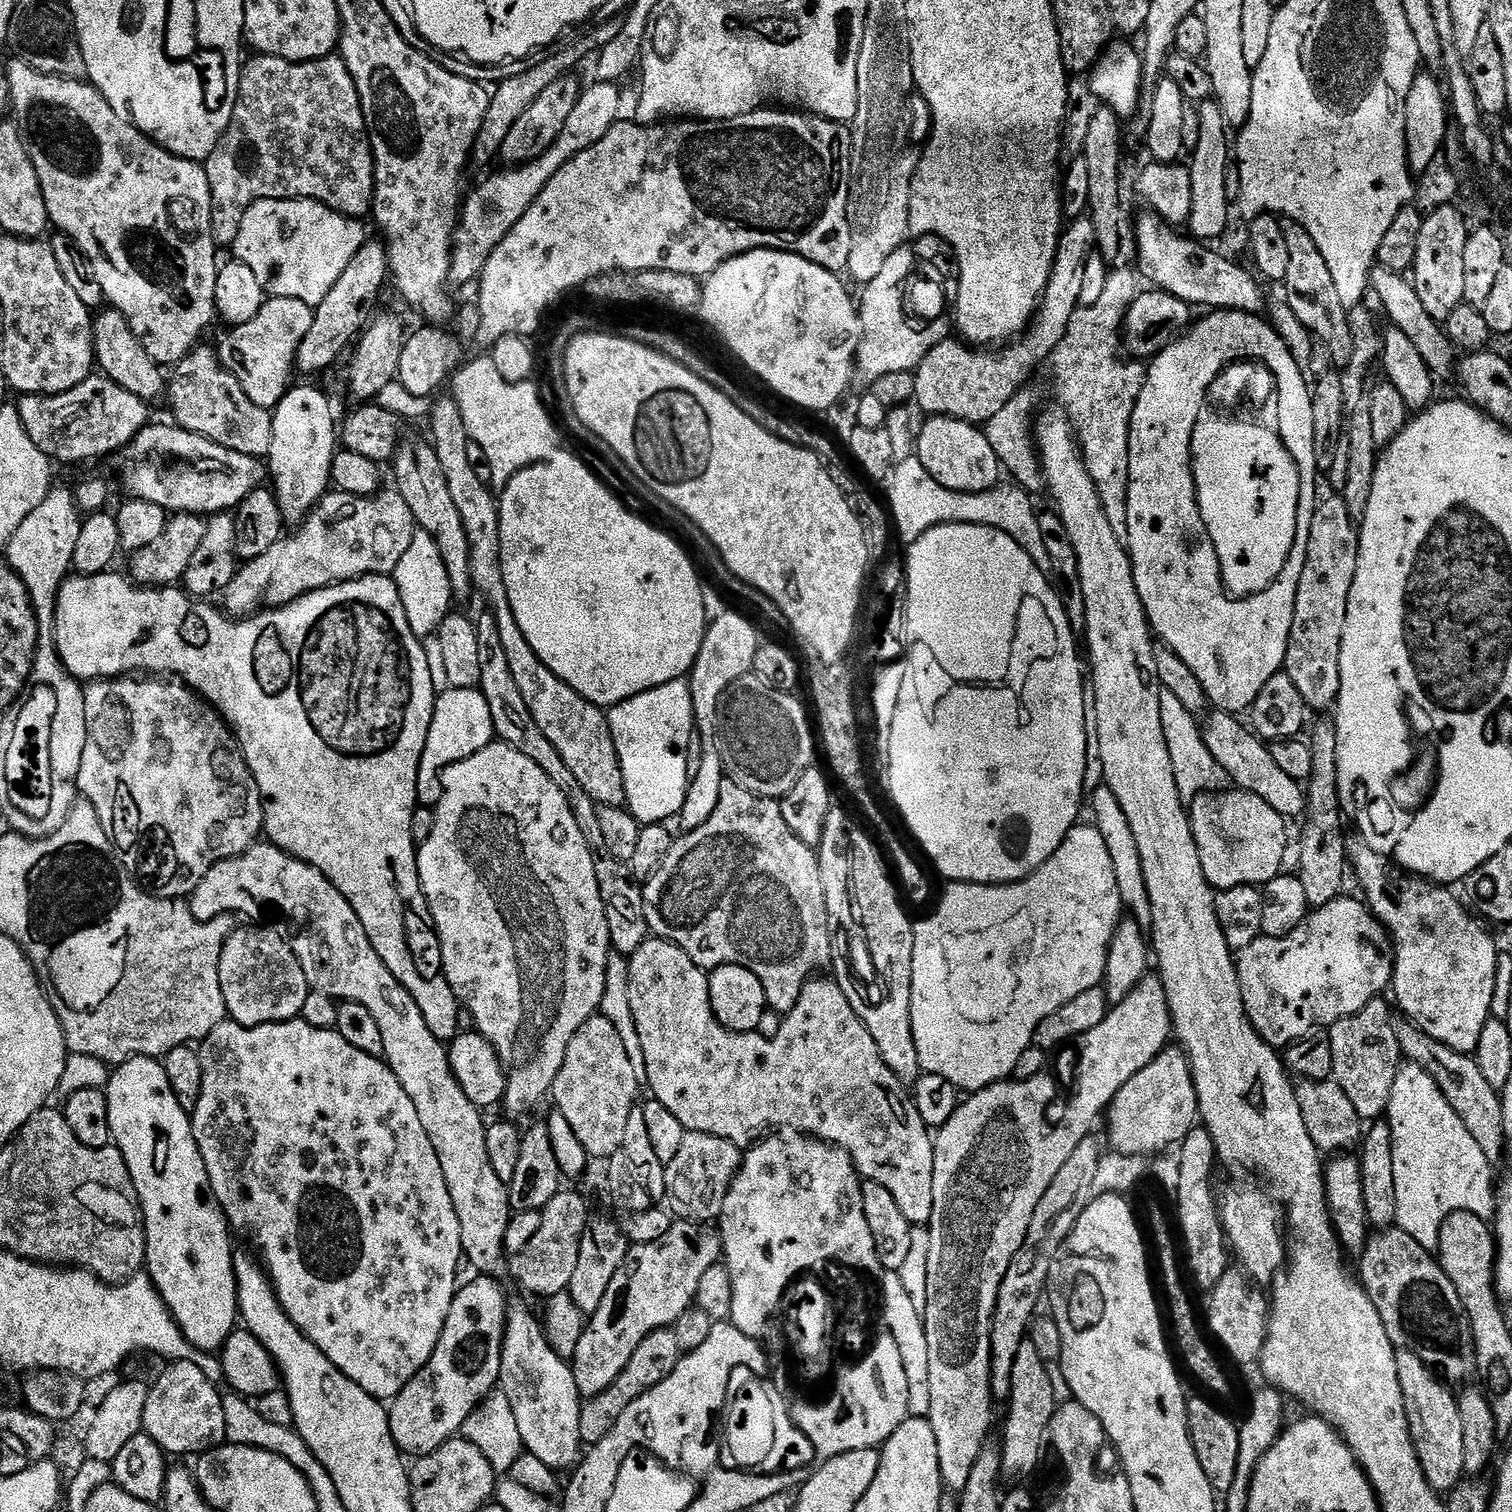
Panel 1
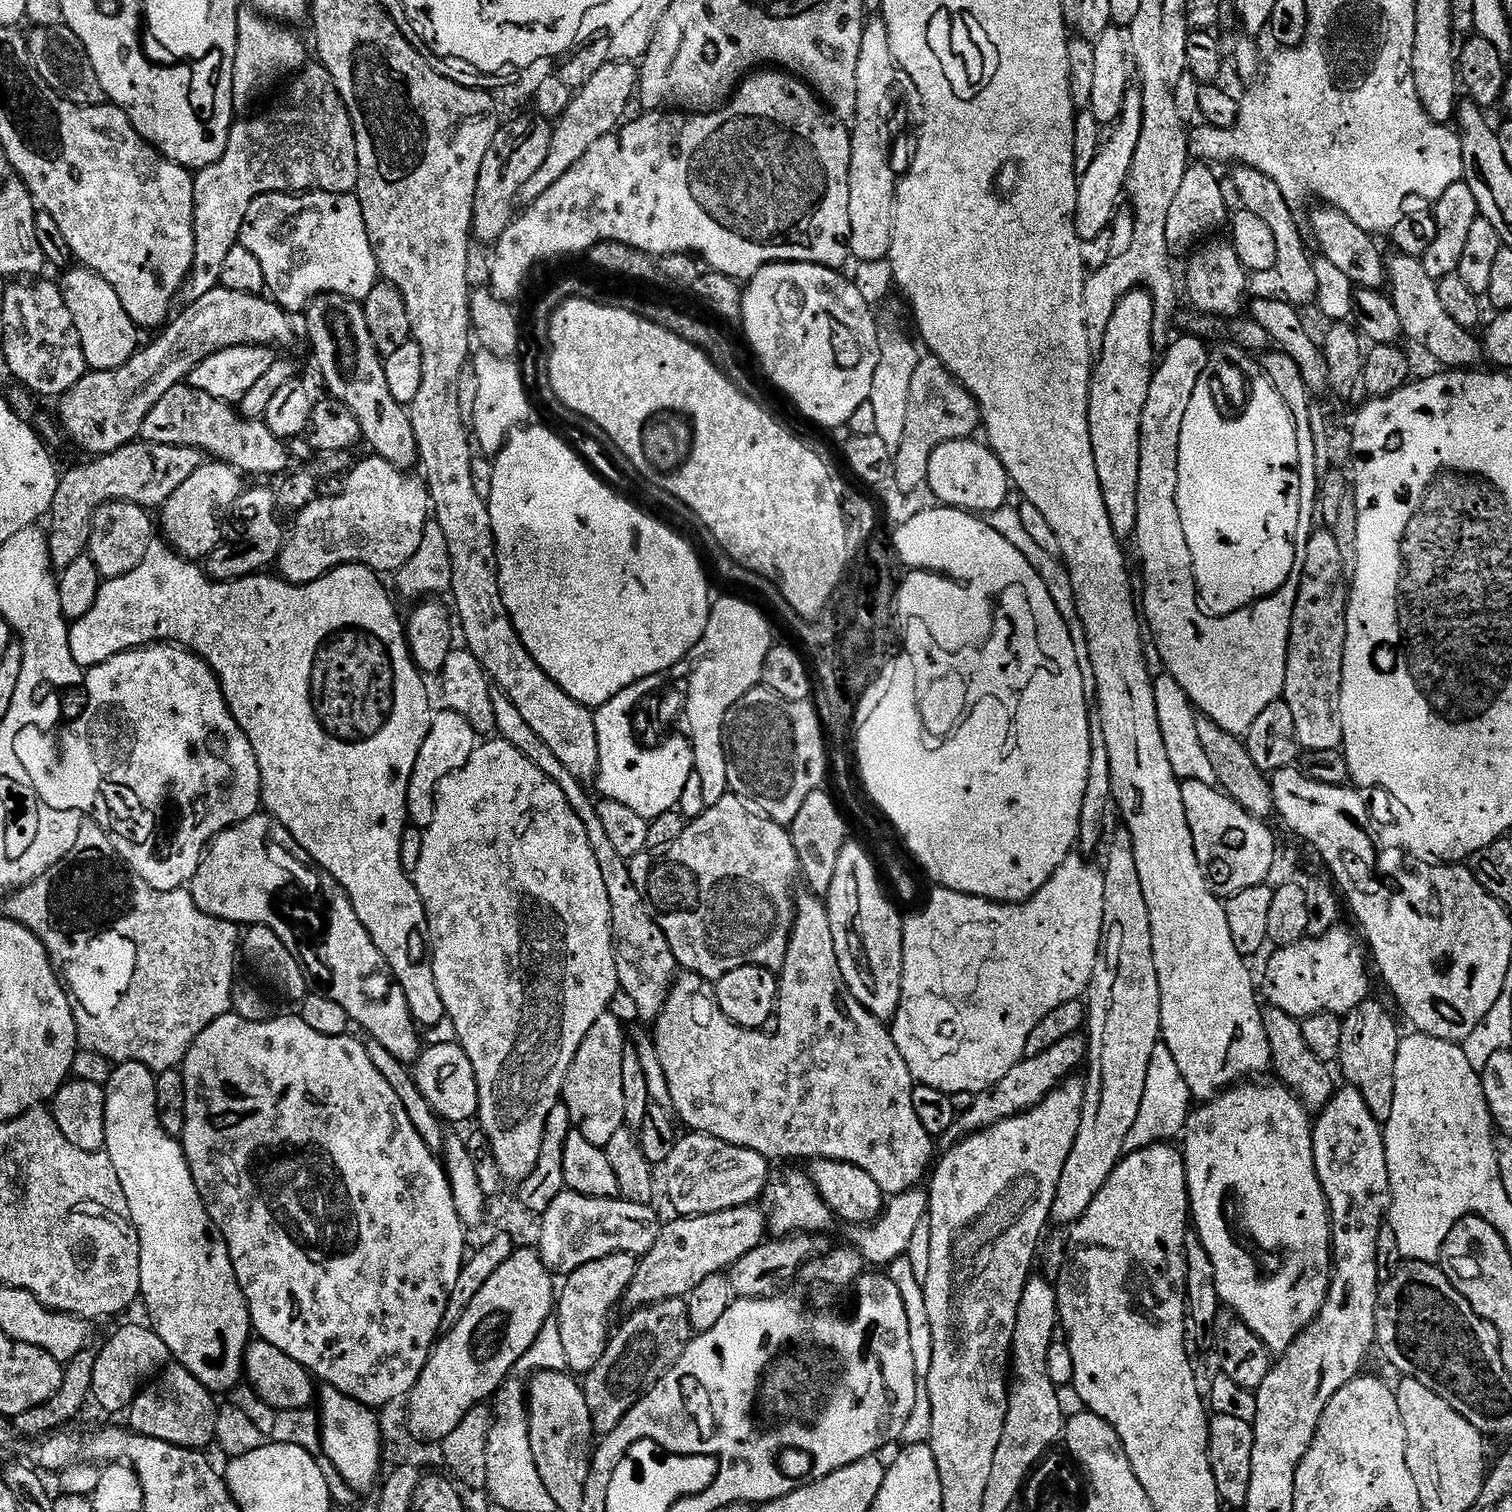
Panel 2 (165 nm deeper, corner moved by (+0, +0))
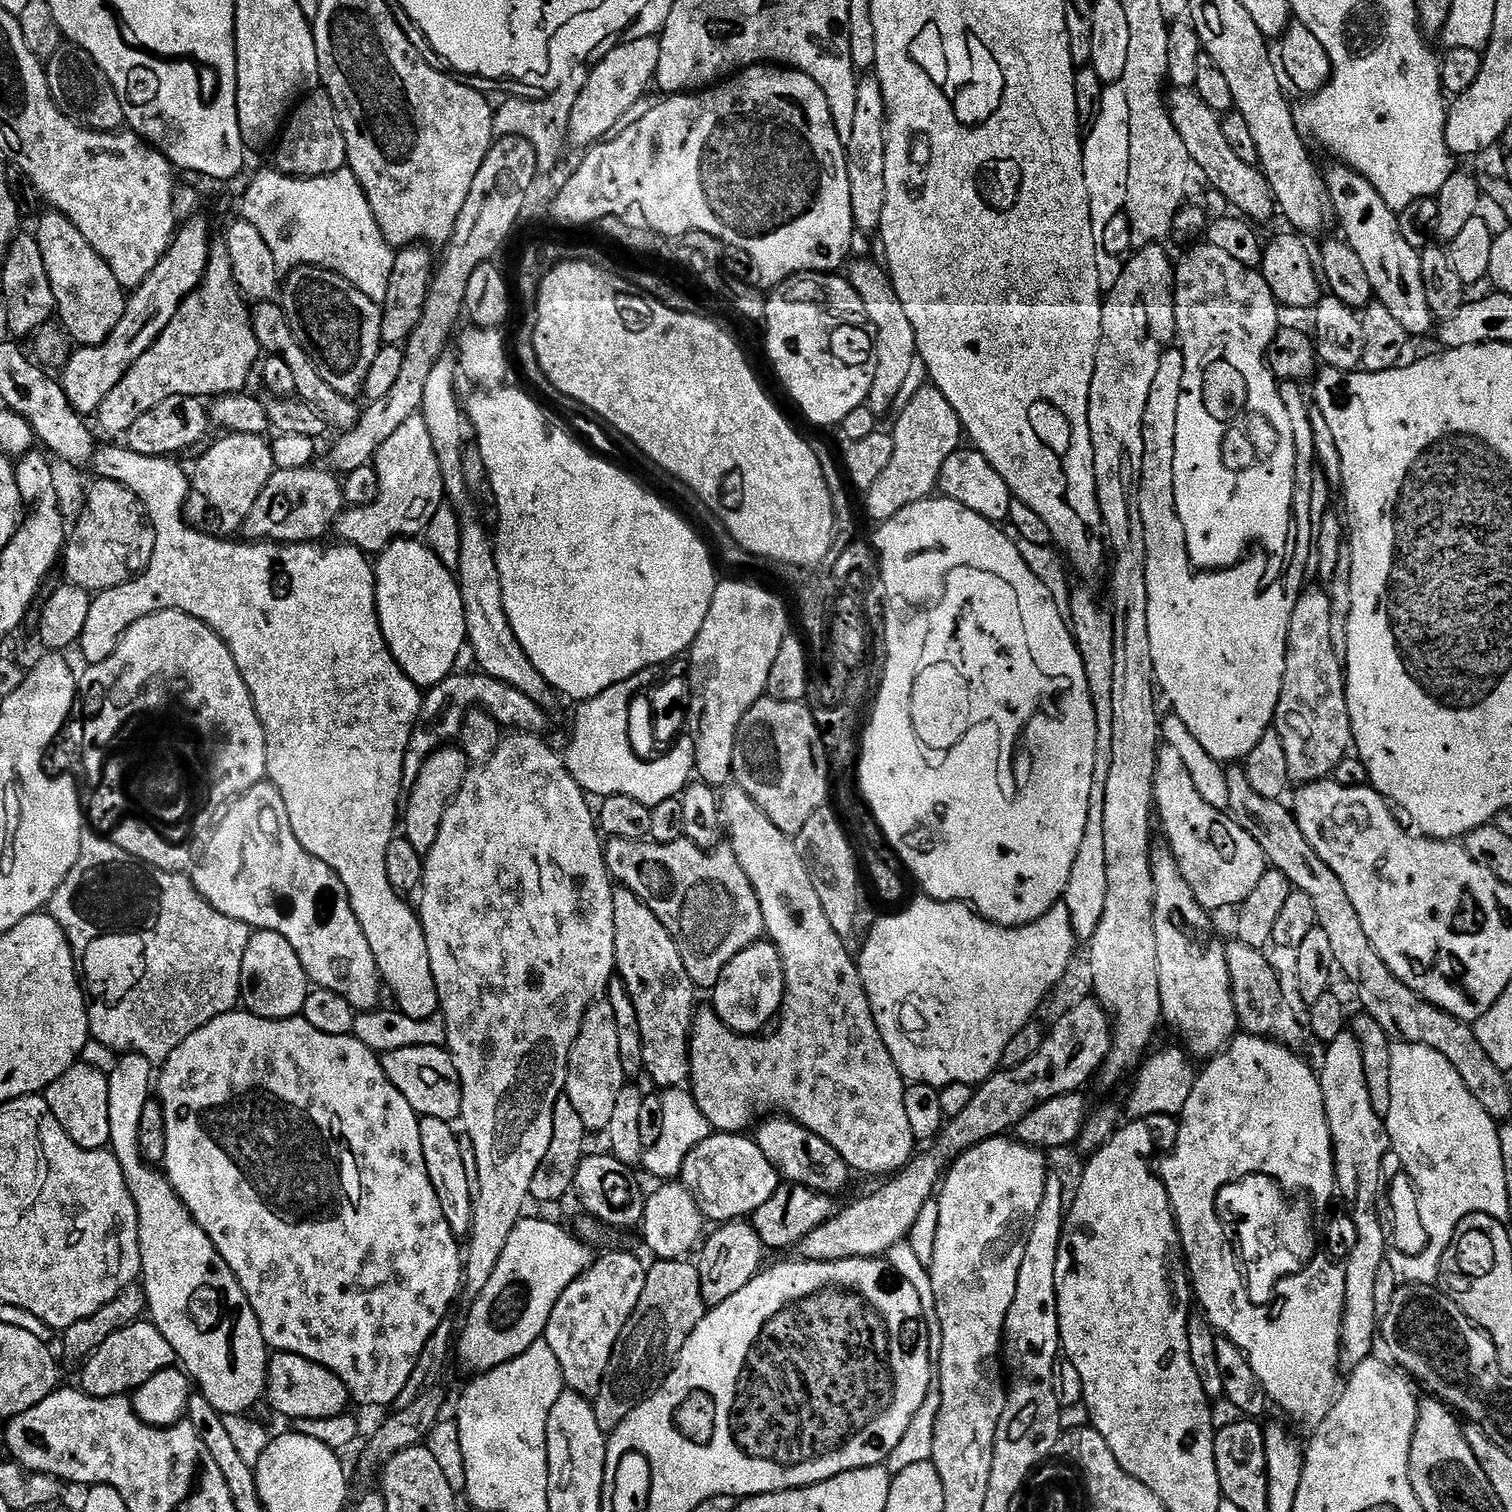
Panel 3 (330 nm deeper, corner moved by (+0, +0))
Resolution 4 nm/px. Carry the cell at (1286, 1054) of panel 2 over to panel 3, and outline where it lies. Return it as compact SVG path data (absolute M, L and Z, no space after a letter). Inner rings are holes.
M1233 939L1233 944L1226 947L1226 962L1230 970L1232 983L1232 1001L1236 1007L1239 1027L1249 1036L1266 1036L1279 1040L1281 1044L1297 1046L1306 1036L1306 1028L1296 1017L1284 988L1280 985L1280 976L1276 968L1264 957L1265 953L1254 946L1246 946L1240 939Z

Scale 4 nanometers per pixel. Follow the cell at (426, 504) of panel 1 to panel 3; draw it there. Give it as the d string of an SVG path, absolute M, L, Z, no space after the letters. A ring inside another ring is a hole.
M296 268L287 273L282 280L282 307L286 318L292 327L292 333L298 338L298 342L306 350L306 354L312 359L312 364L318 370L318 374L338 394L356 398L364 391L364 379L374 362L374 358L380 353L382 341L382 308L375 304L362 290L358 290L346 278L339 276L337 272L331 272L325 268Z

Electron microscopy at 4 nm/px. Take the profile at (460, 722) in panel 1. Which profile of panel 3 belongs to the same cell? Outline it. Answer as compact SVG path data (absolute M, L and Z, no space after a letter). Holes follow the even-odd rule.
M456 746L441 748L420 768L418 778L410 785L410 792L412 792L410 800L408 802L407 799L402 810L402 836L409 840L414 850L426 854L432 849L434 842L438 842L438 830L442 826L442 818L449 804L460 793L460 788L468 779L469 771L468 755Z

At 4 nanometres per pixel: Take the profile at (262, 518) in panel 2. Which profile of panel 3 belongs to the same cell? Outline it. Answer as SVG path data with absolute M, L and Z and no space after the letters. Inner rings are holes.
M324 466L316 467L273 472L270 482L262 494L258 494L258 502L254 502L254 510L250 510L243 525L248 535L245 537L249 541L279 542L283 545L310 544L320 542L331 528L333 531L346 508L344 490L337 473Z

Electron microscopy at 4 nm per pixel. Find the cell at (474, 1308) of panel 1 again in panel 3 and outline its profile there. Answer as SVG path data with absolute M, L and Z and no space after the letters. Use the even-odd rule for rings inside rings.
M521 1218L514 1226L510 1238L506 1242L506 1250L502 1250L502 1258L498 1258L498 1266L494 1266L494 1274L490 1274L490 1282L486 1282L486 1290L476 1301L471 1303L472 1310L468 1314L468 1325L464 1333L458 1336L458 1356L473 1369L473 1373L491 1372L492 1369L518 1358L536 1340L541 1339L548 1325L550 1314L562 1298L566 1286L578 1279L592 1265L594 1252L587 1243L568 1232L560 1224L552 1220L528 1220Z

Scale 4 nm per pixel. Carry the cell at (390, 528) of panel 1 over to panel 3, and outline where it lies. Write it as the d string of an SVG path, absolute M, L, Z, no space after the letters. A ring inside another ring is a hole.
M423 415L406 418L406 422L398 426L398 431L378 450L374 467L380 487L377 500L345 511L338 524L338 532L340 528L344 535L343 543L365 554L379 554L396 540L427 533L430 518L446 504L438 454L434 454L434 442L430 430L426 430Z

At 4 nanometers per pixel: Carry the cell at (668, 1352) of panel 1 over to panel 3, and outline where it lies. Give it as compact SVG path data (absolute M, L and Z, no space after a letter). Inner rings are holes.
M656 1260L646 1271L646 1286L642 1286L642 1298L638 1298L638 1306L634 1306L634 1314L626 1322L618 1342L614 1346L614 1354L610 1358L610 1366L602 1378L602 1386L594 1398L594 1407L598 1426L611 1434L618 1426L622 1426L622 1418L630 1414L648 1399L653 1392L657 1392L664 1385L664 1380L672 1373L676 1361L682 1354L682 1346L694 1334L698 1322L704 1316L706 1305L702 1298L702 1282L700 1269L695 1263L683 1260Z

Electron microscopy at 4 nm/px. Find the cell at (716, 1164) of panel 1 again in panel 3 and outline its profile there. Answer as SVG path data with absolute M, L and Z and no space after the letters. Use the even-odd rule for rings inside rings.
M716 1132L686 1158L682 1183L691 1190L709 1221L736 1222L751 1217L779 1190L782 1177L748 1134Z

